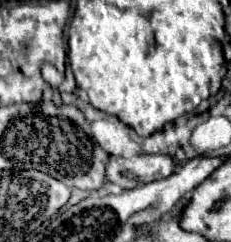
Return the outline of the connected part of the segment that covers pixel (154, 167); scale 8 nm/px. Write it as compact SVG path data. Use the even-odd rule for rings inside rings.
M109 155L105 169L105 181L121 185L123 189L133 189L135 185L151 183L163 177L169 177L175 171L175 163L169 155Z

